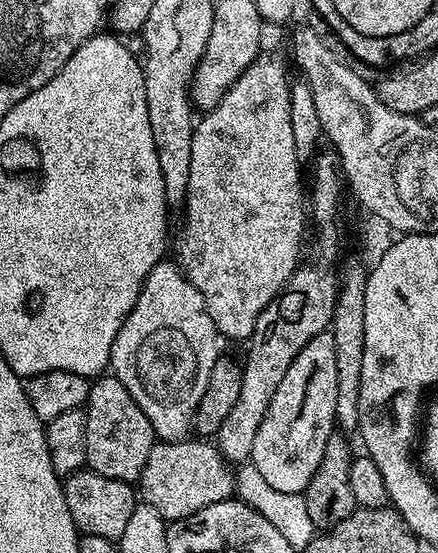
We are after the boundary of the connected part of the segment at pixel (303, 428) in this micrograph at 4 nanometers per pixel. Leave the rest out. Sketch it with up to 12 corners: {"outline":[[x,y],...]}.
{"outline":[[330,330],[297,353],[249,463],[303,495],[336,430]]}

